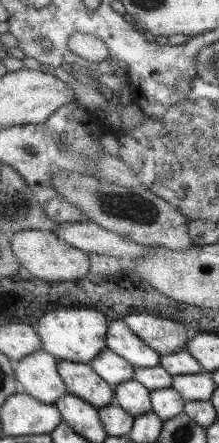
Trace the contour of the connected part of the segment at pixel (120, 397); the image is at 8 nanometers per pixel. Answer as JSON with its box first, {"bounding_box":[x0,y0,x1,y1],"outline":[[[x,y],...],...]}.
{"bounding_box":[113,379,151,416],"outline":[[[130,379],[113,386],[113,402],[130,416],[138,416],[151,410],[149,390],[137,380]]]}

